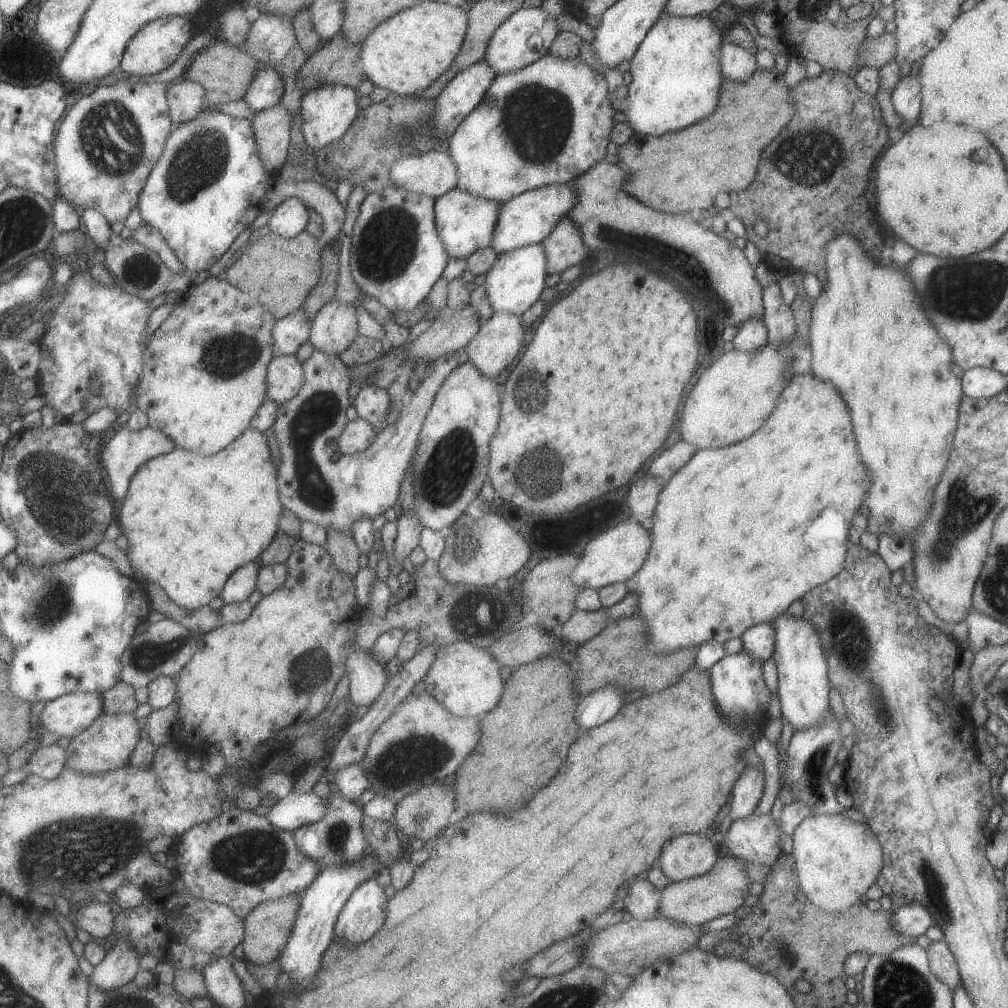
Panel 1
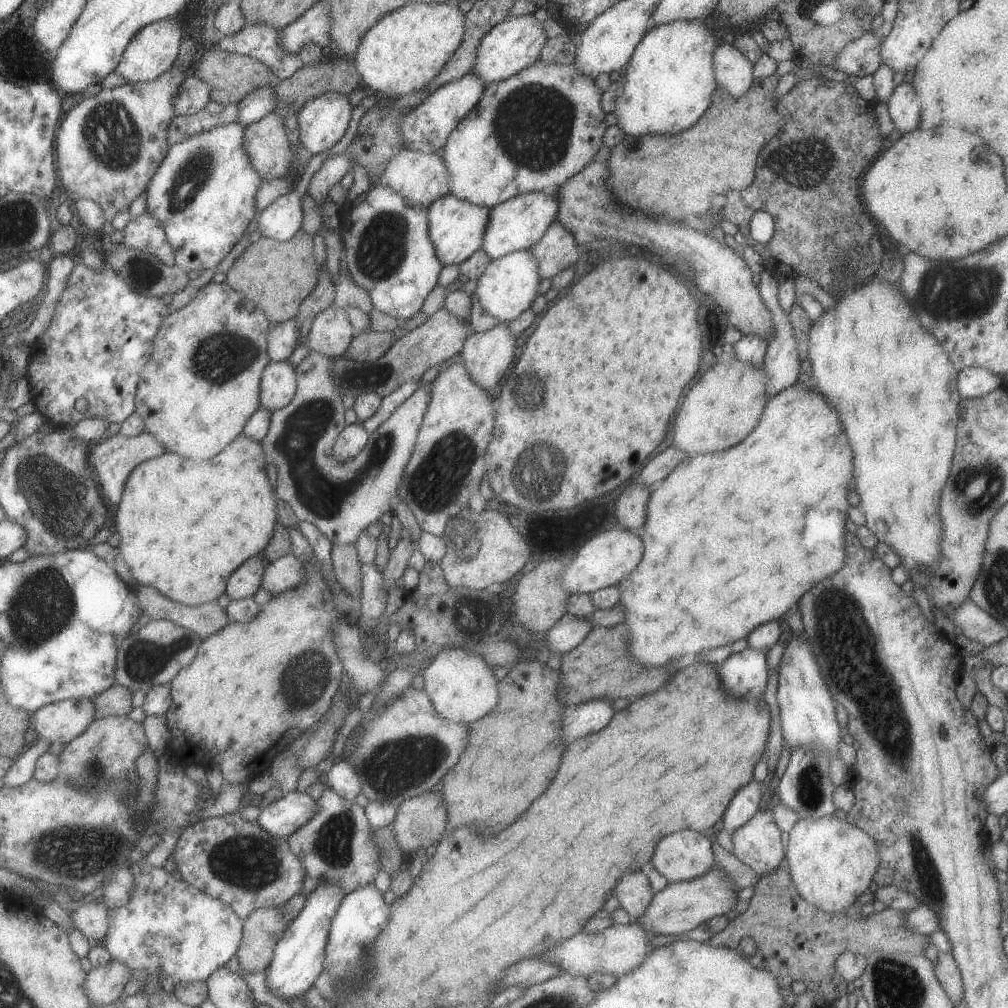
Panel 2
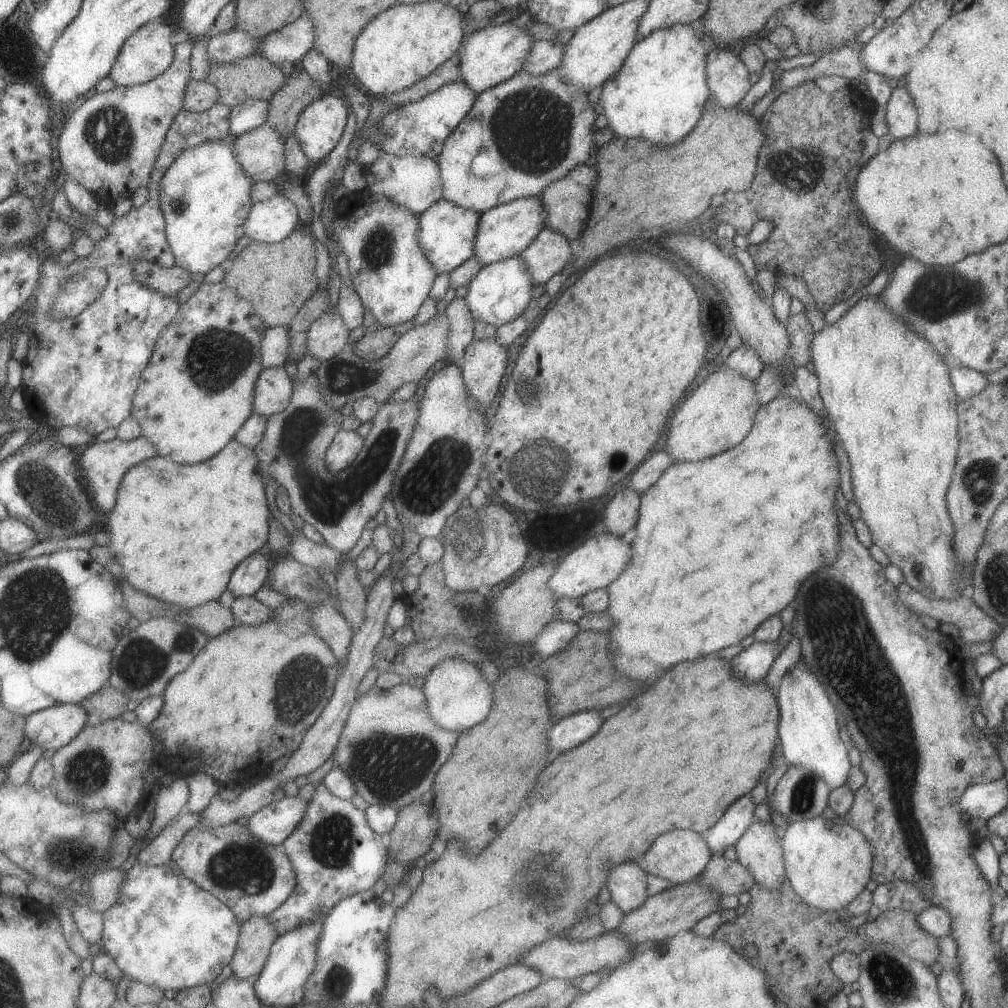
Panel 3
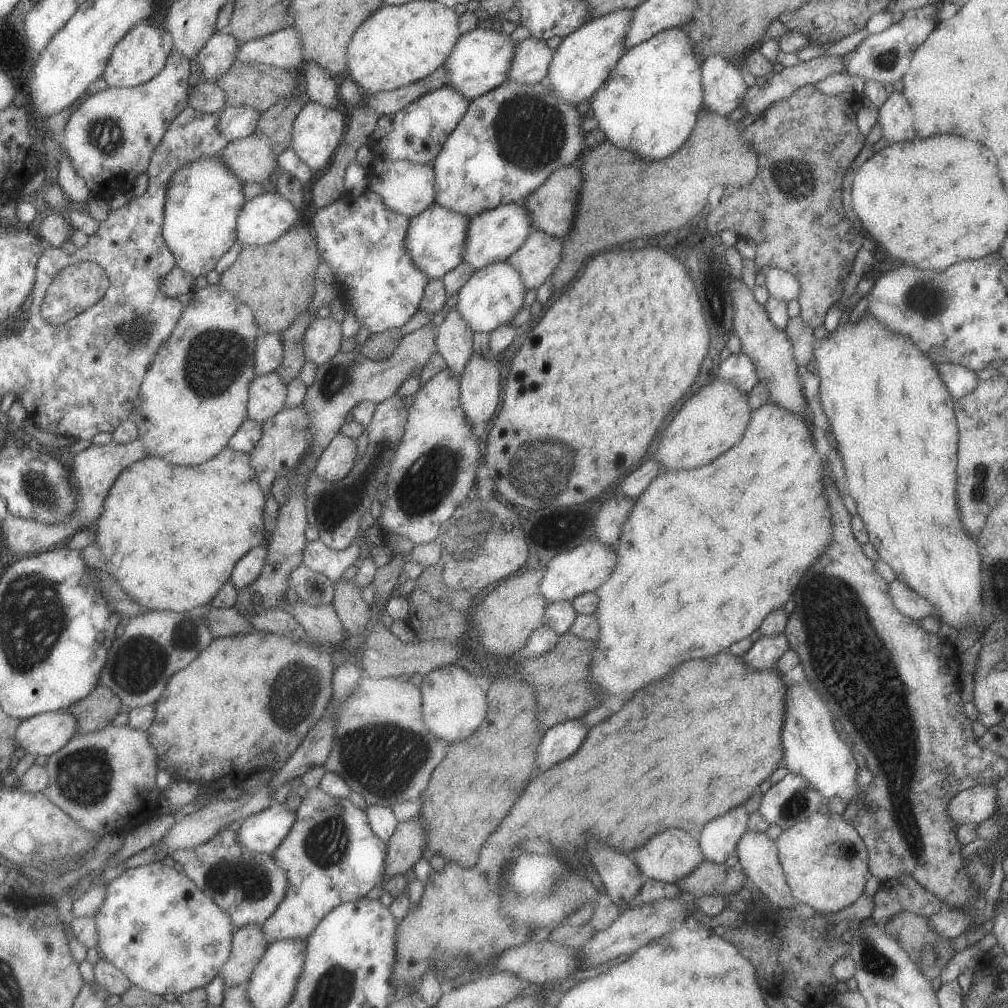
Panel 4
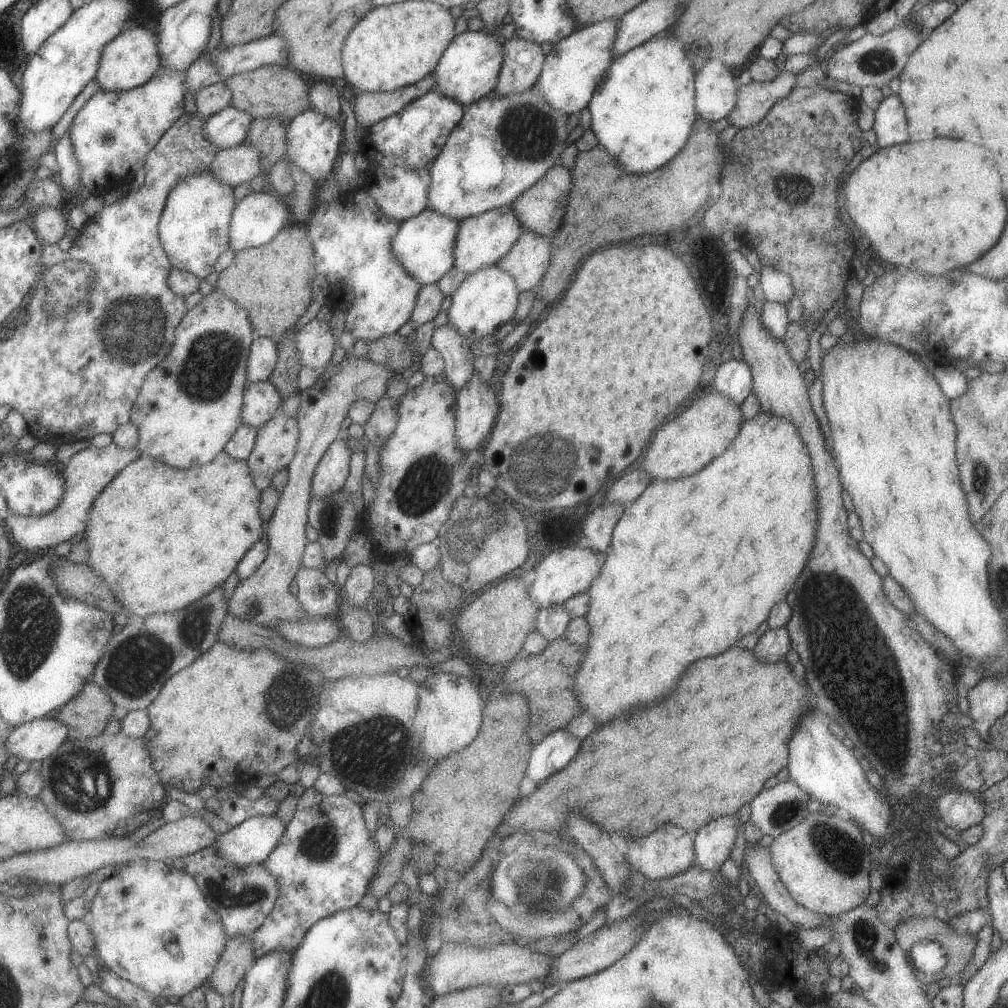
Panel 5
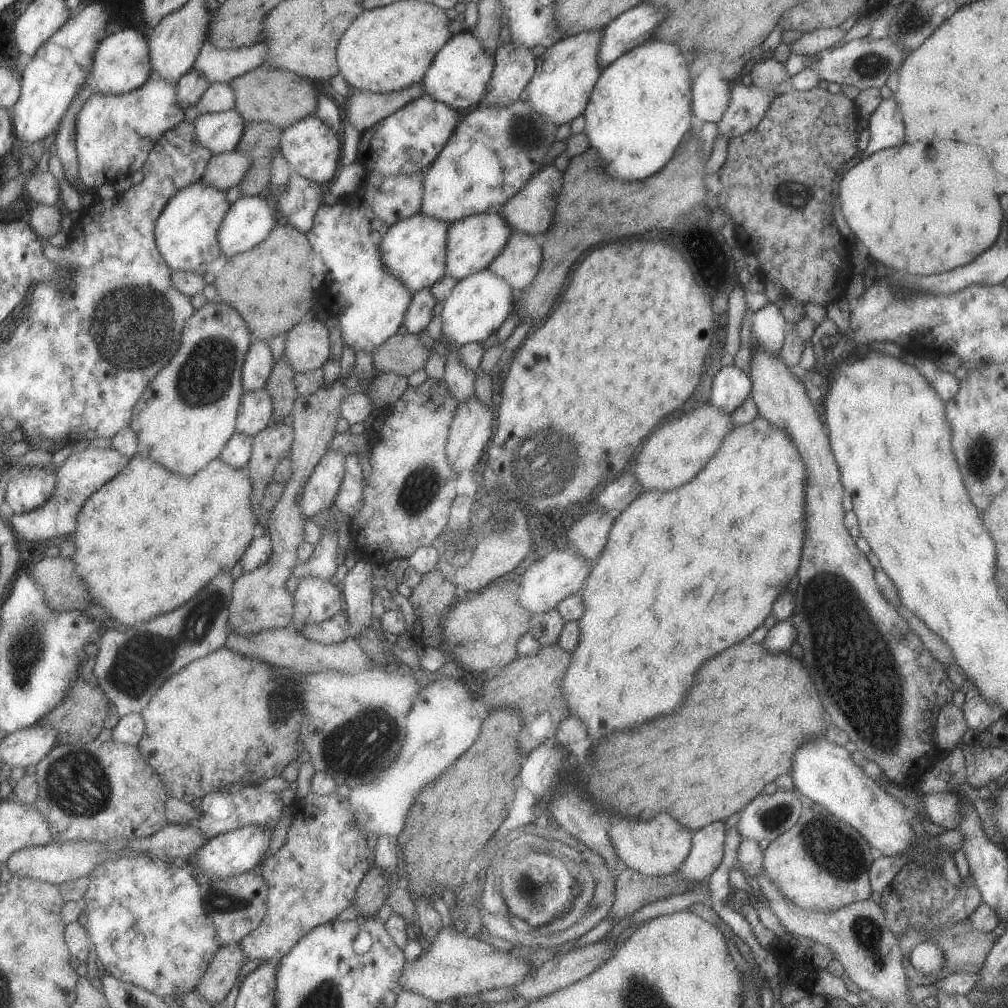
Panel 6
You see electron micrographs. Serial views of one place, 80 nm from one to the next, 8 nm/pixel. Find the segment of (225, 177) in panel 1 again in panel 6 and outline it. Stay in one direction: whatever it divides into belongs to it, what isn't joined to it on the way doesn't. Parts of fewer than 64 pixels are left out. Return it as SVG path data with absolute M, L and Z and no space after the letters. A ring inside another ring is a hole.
M201 179L179 190L167 202L155 230L159 250L171 272L193 272L207 275L207 266L220 254L218 243L219 224L228 210L225 191L217 190Z

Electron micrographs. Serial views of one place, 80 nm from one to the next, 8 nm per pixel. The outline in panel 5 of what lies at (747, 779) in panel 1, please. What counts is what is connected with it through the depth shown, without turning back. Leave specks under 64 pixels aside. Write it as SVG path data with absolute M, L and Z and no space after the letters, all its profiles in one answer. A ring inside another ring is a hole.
M723 816L711 820L692 833L693 866L705 872L720 871L737 836L737 816Z

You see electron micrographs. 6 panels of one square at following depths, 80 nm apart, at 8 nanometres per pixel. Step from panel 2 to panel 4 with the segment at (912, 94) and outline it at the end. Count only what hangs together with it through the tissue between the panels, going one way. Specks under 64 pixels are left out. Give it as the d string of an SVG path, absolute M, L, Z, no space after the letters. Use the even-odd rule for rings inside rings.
M901 92L888 94L887 100L879 106L877 123L881 128L881 136L890 144L915 138L913 112Z

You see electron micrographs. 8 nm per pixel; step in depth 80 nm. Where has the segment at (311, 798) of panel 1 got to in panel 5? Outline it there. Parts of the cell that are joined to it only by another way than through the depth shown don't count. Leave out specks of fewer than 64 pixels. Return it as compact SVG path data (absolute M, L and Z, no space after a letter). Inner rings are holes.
M275 815L247 818L227 832L217 835L213 842L217 850L215 854L239 868L262 863L277 847L284 832L283 822Z

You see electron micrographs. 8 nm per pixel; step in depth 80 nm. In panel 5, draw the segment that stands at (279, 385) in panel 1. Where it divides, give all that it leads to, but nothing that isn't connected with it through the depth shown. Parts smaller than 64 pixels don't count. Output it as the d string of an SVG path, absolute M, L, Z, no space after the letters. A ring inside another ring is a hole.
M268 379L248 384L242 395L240 425L258 429L280 411L281 404L279 392Z

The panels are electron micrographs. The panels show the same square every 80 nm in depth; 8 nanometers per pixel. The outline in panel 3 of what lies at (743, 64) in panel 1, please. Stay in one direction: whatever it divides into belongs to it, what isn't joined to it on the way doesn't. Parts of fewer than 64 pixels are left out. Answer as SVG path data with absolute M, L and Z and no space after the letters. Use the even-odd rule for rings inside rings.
M723 48L707 54L707 90L719 108L733 108L750 89L749 72L738 56Z

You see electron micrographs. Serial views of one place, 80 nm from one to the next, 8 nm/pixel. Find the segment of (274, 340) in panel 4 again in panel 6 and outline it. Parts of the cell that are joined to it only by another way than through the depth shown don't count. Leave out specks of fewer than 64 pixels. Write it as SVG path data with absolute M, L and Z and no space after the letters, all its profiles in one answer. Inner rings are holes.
M252 339L241 368L243 392L264 388L274 363L268 341Z

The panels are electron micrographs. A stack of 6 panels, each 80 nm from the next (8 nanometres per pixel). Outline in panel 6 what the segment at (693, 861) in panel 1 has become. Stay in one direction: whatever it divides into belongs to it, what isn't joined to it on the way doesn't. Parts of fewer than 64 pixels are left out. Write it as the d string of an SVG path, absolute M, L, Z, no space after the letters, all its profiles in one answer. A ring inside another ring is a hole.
M659 814L649 822L627 822L623 818L611 818L607 834L615 856L626 868L652 878L674 874L691 849L692 832L681 828L667 814Z

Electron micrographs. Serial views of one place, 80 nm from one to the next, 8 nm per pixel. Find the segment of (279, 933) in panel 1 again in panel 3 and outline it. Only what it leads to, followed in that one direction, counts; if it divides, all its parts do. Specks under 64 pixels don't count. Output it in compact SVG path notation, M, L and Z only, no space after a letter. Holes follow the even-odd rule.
M251 916L241 923L237 942L235 942L235 952L229 962L231 976L248 982L257 977L267 960L271 944L277 938L266 916Z

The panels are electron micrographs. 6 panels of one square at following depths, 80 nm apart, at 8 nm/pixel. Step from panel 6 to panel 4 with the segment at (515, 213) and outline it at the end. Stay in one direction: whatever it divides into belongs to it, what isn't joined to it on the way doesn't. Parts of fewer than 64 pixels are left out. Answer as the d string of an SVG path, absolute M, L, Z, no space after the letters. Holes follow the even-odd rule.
M568 165L560 167L558 170L553 170L547 176L547 180L537 190L533 190L523 202L523 206L529 212L531 226L539 230L539 232L547 234L547 236L553 236L561 240L567 238L567 234L569 234L571 226L573 226L581 182L583 182L583 176L581 176L579 167L573 168L573 166Z

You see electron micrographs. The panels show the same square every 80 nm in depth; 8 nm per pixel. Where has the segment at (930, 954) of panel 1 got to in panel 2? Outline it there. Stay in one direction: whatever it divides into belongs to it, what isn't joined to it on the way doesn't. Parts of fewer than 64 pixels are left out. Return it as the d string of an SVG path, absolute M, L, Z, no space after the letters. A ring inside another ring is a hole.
M938 952L937 962L932 966L934 975L943 987L944 993L950 998L954 1007L963 998L963 985L959 969L951 954Z

